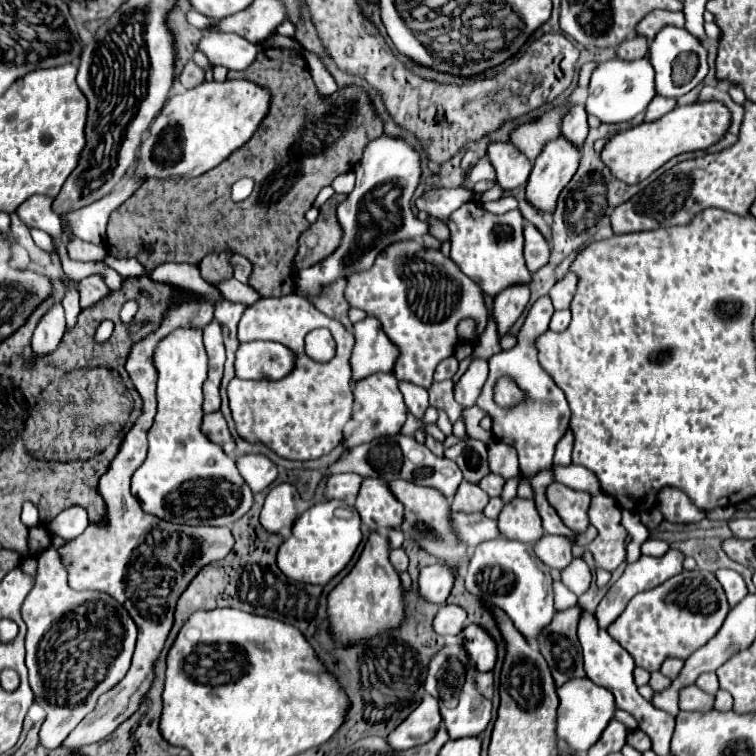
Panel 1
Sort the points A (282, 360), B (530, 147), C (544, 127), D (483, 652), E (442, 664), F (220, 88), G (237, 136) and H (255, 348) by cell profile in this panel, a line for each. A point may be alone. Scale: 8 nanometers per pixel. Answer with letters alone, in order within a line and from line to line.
A H
B C
D
E
F G

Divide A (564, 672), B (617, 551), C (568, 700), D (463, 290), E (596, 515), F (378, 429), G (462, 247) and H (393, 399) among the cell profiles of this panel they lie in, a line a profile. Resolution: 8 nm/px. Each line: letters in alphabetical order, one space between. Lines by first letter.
A
B E
C
D
F H
G

